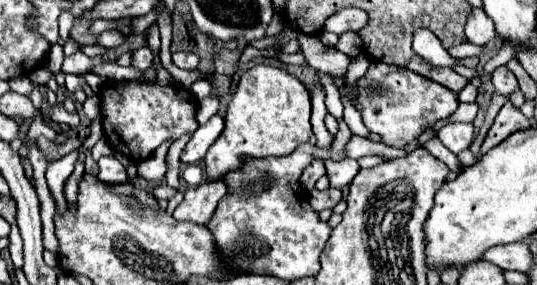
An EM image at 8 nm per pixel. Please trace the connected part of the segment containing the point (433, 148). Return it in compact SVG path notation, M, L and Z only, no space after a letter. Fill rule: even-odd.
M435 137L426 142L424 148L434 157L444 162L450 171L459 172L462 169L462 164L457 156L449 151L441 141Z

